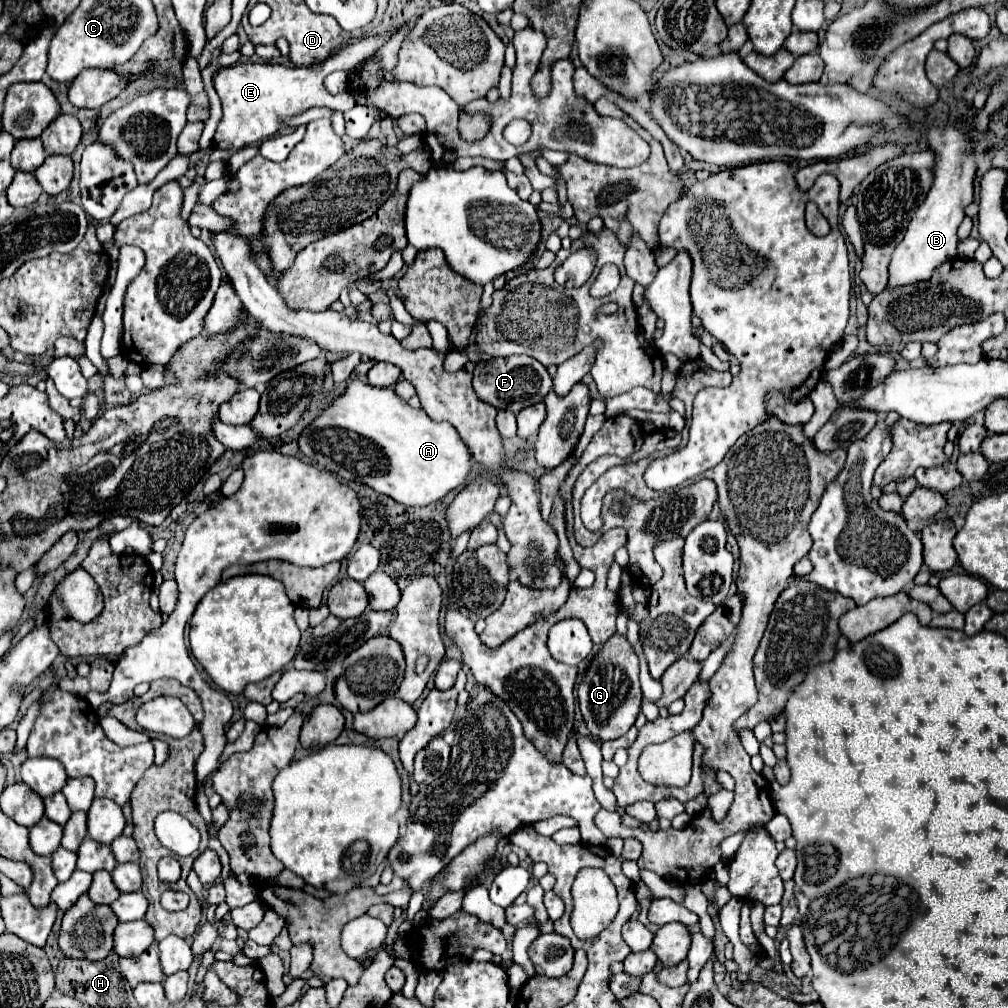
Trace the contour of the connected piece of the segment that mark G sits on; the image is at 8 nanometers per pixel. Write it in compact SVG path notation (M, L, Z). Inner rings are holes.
M611 636L601 652L591 660L579 688L579 708L587 730L593 738L605 742L623 736L641 712L641 688L639 688L639 662L625 636Z

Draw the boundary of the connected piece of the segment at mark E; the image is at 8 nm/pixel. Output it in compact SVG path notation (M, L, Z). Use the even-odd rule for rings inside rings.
M389 30L387 36L373 36L373 38L361 38L349 46L345 46L343 50L339 50L337 54L333 54L331 58L327 58L327 62L319 64L319 66L307 66L307 68L297 68L297 66L281 66L281 64L263 64L263 62L239 62L235 66L227 66L223 70L219 70L215 74L215 90L221 98L221 104L223 104L223 118L215 130L215 146L217 148L225 148L225 150L239 150L239 148L245 148L249 144L261 144L263 140L275 136L279 130L283 128L289 128L285 124L287 118L291 116L299 116L303 114L305 110L313 108L313 106L327 106L331 110L337 110L337 112L347 112L355 106L355 100L348 92L343 92L338 95L331 95L325 86L323 86L323 80L325 76L329 76L331 72L335 70L351 70L355 68L359 62L363 62L367 56L371 56L375 52L375 48L381 48L391 36L395 34L395 30Z

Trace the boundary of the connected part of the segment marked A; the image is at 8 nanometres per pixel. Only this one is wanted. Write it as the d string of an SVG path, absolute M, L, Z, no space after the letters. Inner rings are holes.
M359 380L349 382L345 394L333 400L333 404L301 432L299 448L303 456L323 470L329 470L347 482L365 484L403 506L429 506L451 490L463 488L471 474L471 452L451 424L431 420L423 410L411 408L391 388L375 388Z

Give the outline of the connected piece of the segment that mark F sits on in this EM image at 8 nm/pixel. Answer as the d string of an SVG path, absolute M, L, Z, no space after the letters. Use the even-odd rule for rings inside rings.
M507 356L507 358L491 358L481 360L473 370L473 390L477 398L495 406L497 410L511 410L519 414L523 408L543 402L543 398L551 392L553 380L547 368L531 358L531 356Z

